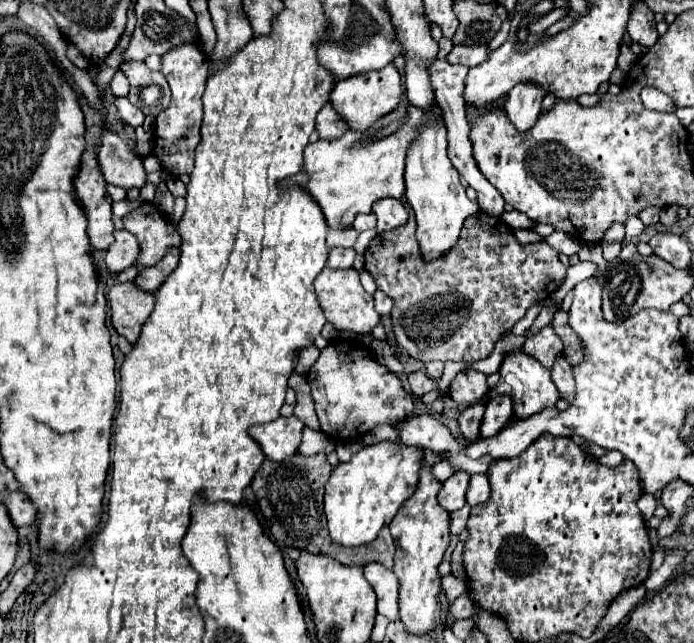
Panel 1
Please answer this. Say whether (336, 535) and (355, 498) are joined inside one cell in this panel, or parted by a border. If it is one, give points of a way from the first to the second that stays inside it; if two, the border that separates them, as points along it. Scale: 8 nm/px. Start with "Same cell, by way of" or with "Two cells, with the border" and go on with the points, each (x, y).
Same cell, by way of (336, 522)

